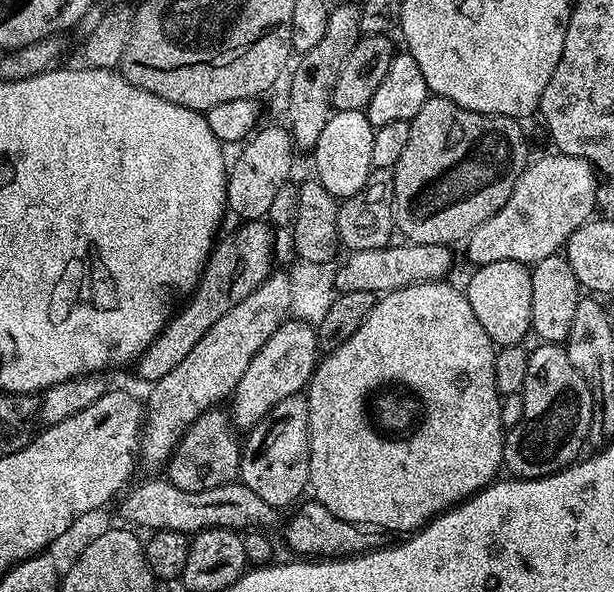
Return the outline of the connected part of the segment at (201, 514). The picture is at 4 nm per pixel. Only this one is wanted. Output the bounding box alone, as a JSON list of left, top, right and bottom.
[121,478,272,534]

